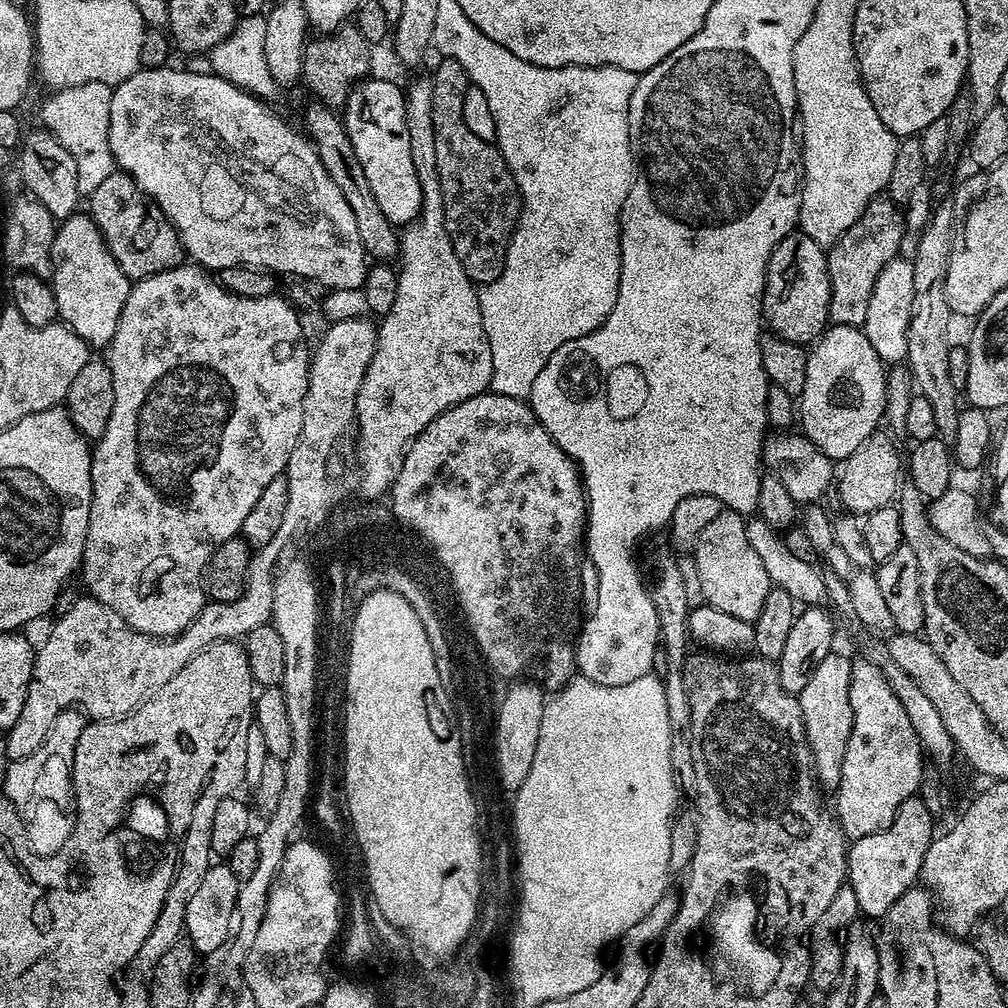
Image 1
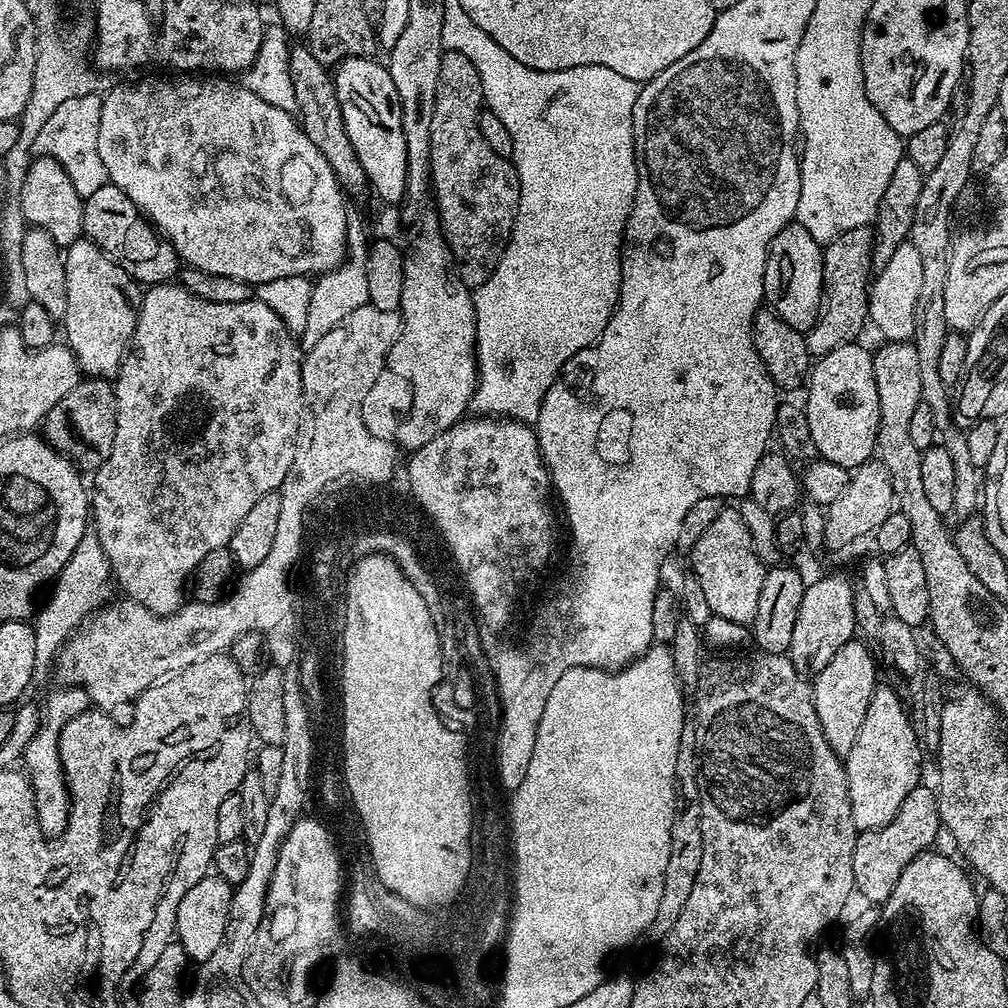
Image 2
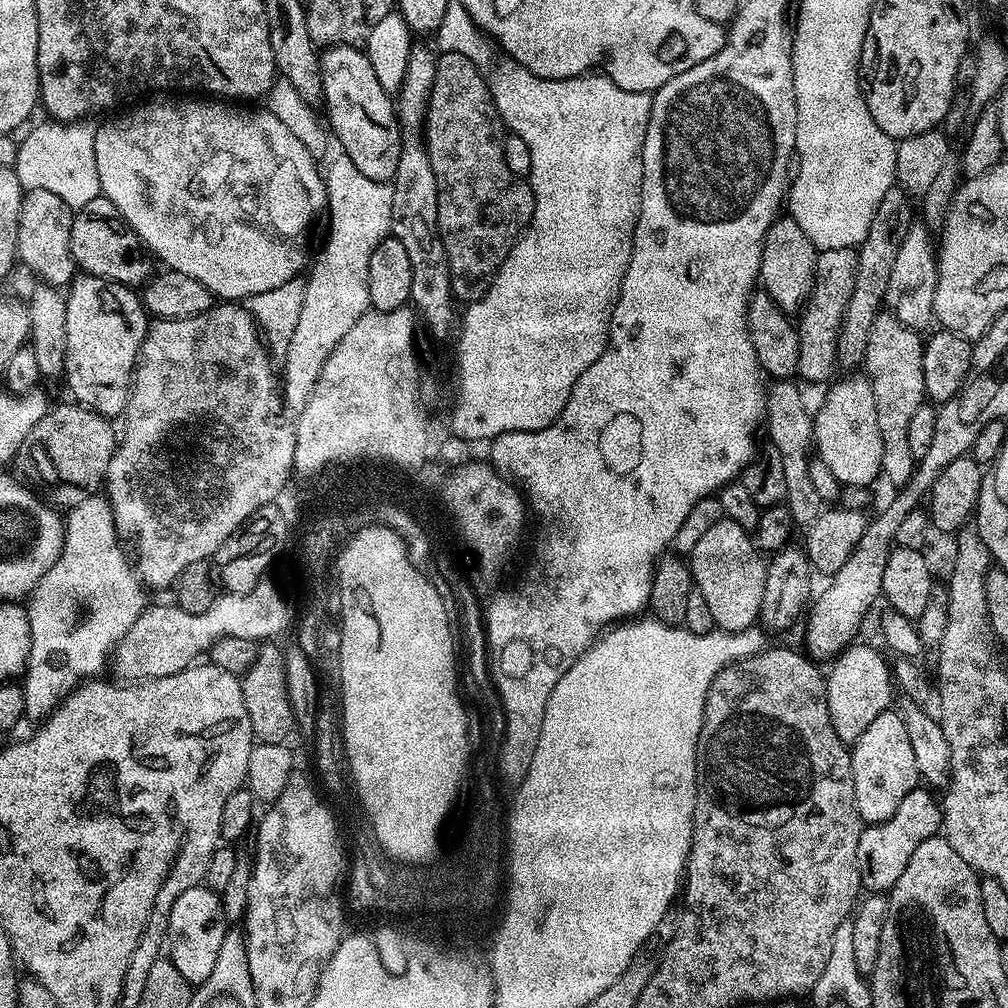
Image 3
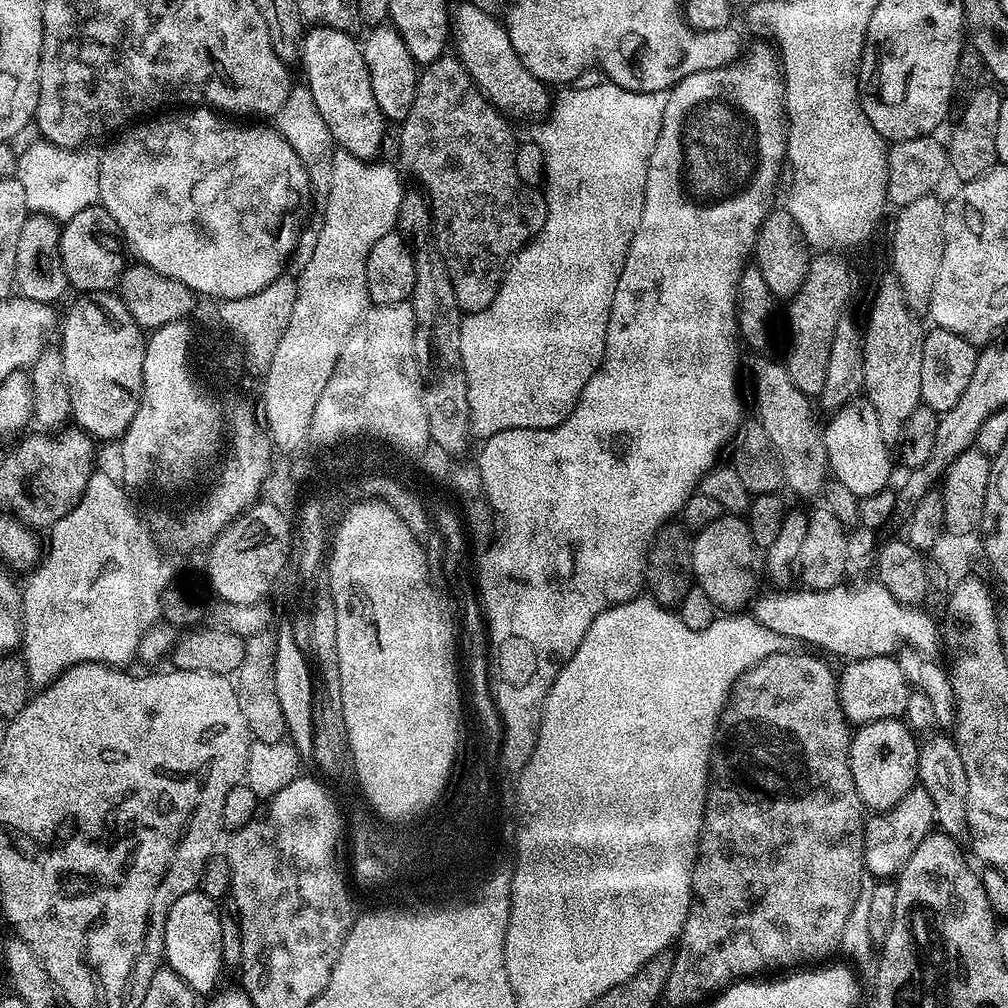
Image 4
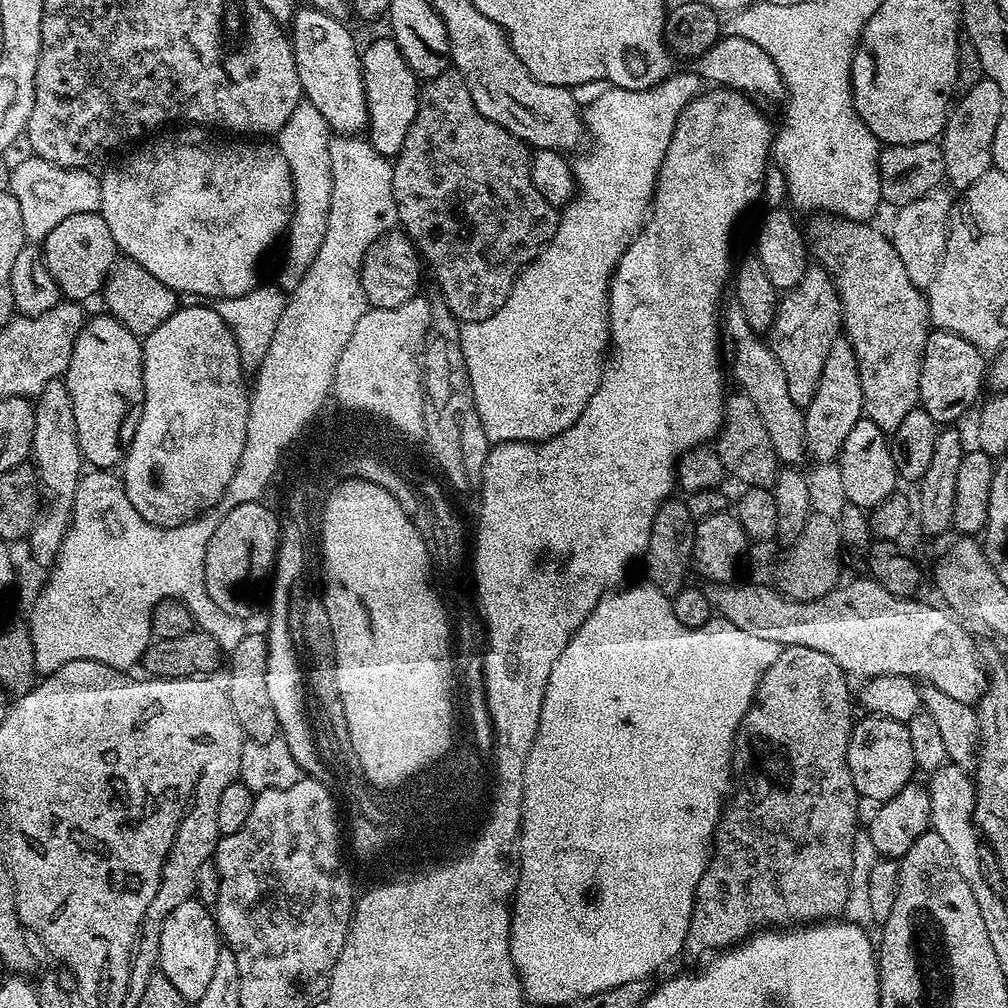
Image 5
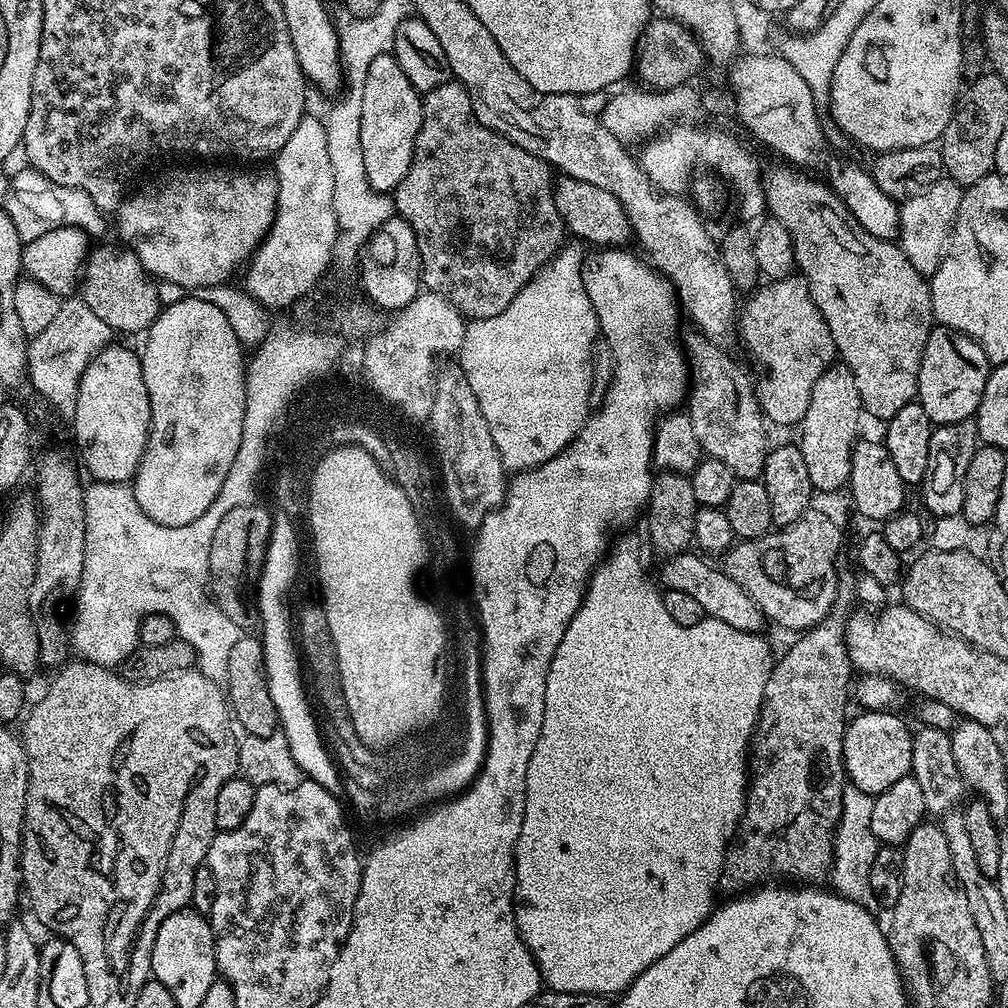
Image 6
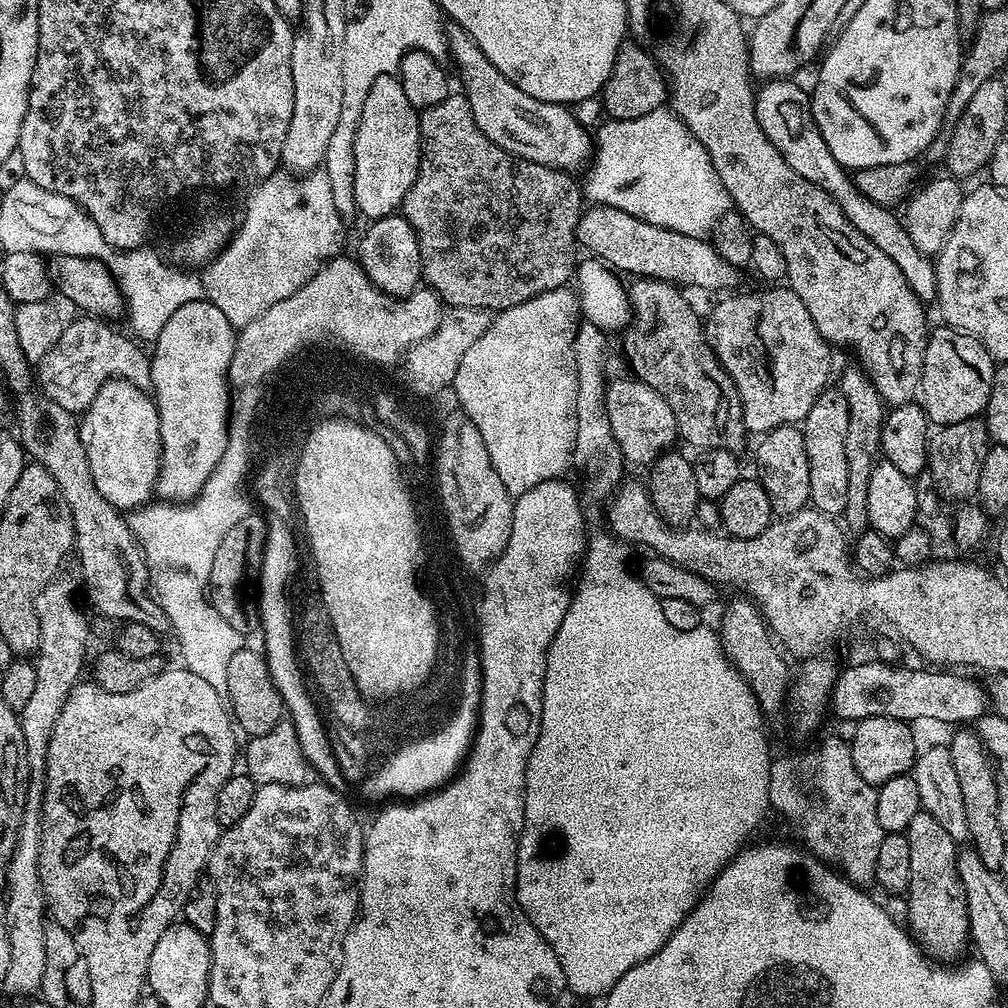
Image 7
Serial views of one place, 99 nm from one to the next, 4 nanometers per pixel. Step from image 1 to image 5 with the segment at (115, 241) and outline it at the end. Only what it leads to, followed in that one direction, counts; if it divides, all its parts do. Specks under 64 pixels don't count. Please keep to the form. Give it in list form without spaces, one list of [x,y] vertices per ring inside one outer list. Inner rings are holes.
[[[99,212],[70,214],[70,218],[62,218],[62,222],[44,237],[42,251],[50,274],[60,287],[61,297],[72,302],[84,302],[95,292],[97,295],[103,289],[108,271],[118,259],[114,234],[110,234],[110,226],[106,226],[106,218],[102,218]]]

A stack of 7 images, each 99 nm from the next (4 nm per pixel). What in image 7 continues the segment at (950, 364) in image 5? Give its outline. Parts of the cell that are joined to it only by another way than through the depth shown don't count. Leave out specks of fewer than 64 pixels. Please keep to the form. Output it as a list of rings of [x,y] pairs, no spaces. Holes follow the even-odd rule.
[[[933,327],[928,337],[918,400],[933,425],[977,419],[987,409],[997,365],[992,355],[969,332]]]

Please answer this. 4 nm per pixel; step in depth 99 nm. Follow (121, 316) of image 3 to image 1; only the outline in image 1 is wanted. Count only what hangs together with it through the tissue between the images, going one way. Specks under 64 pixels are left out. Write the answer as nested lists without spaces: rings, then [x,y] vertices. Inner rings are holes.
[[[73,214],[57,227],[52,247],[50,283],[58,302],[59,319],[74,330],[93,349],[107,349],[133,281],[120,269],[114,254],[108,249],[104,236],[92,221],[91,215]]]

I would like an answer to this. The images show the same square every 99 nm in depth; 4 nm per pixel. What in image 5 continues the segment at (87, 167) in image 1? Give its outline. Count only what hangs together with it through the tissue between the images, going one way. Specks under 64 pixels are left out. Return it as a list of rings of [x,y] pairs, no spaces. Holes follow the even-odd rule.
[[[38,155],[18,163],[12,170],[10,194],[22,210],[24,235],[29,241],[40,242],[70,214],[100,211],[100,176],[86,168],[63,168],[54,162],[46,162]]]

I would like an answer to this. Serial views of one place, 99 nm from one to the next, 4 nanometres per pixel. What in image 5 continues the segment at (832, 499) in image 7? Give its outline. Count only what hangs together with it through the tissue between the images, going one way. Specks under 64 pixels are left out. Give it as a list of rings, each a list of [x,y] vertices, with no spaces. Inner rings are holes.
[[[841,338],[830,346],[830,354],[826,354],[826,363],[822,366],[822,378],[818,378],[818,390],[814,390],[814,398],[803,409],[804,414],[804,447],[809,457],[813,456],[816,464],[831,464],[839,457],[846,434],[854,428],[862,418],[864,399],[862,398],[862,378],[858,374],[858,358],[847,338]]]

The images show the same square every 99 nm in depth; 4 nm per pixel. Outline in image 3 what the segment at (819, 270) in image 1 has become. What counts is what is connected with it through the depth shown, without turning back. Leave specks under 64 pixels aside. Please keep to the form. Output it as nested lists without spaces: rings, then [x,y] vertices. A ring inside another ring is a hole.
[[[787,214],[781,215],[772,223],[770,230],[766,230],[759,283],[784,312],[796,314],[807,305],[812,294],[812,283],[816,281],[817,255],[817,248],[810,242],[810,238],[806,238],[802,226],[798,226],[798,222],[794,222]]]

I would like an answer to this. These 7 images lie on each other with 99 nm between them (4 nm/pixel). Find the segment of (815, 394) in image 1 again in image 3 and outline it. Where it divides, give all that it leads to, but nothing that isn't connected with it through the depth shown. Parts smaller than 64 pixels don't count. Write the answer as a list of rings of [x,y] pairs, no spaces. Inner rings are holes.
[[[867,375],[844,376],[840,381],[827,385],[828,393],[820,404],[820,409],[815,409],[814,423],[812,425],[812,438],[814,452],[822,462],[830,466],[830,471],[841,486],[850,488],[868,488],[882,473],[882,437],[878,434],[878,414],[874,410],[874,390],[870,386]]]

